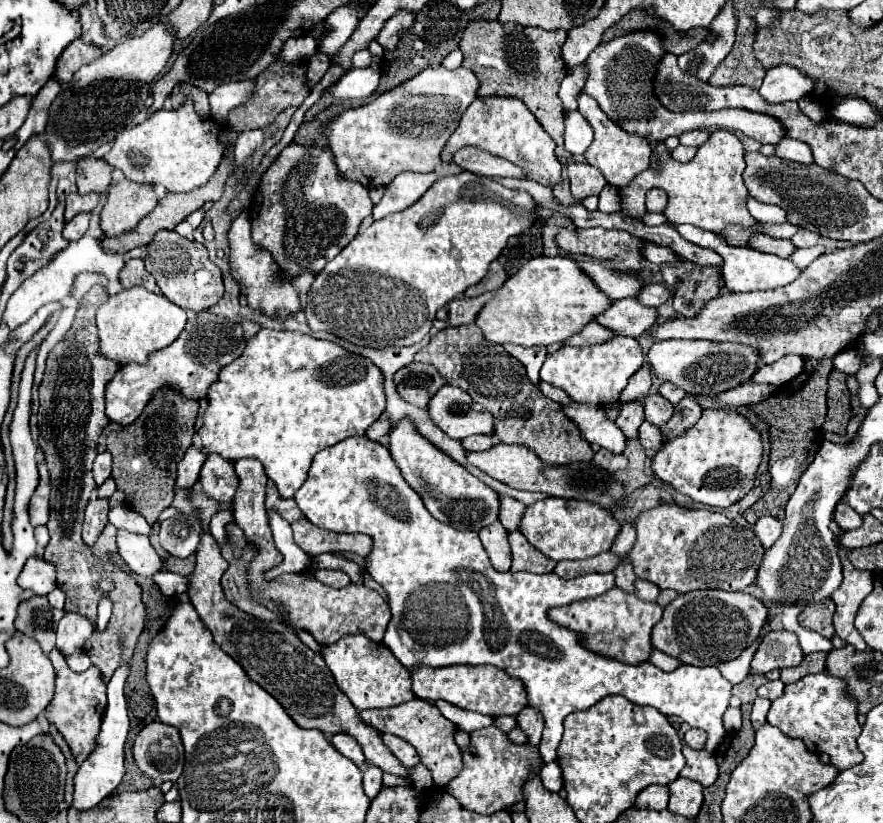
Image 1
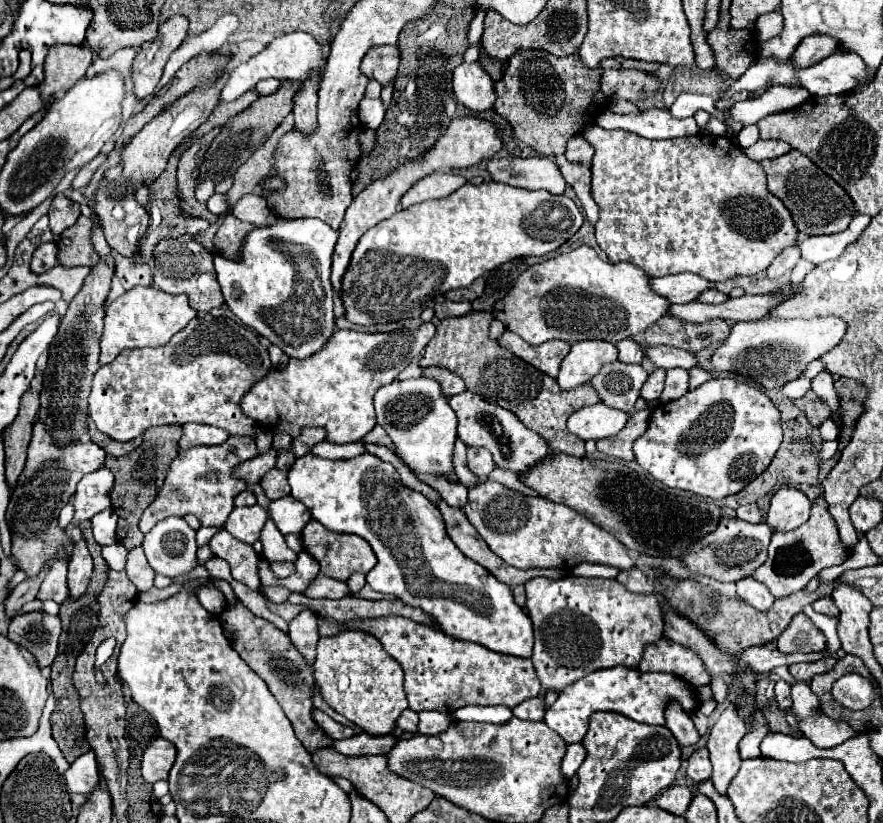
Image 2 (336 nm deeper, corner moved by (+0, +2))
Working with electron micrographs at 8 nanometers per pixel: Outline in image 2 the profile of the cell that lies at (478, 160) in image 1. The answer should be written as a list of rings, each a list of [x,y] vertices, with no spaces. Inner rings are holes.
[[[500,157],[488,163],[488,171],[494,181],[514,185],[520,189],[544,189],[554,195],[562,195],[566,181],[558,165],[548,157]]]

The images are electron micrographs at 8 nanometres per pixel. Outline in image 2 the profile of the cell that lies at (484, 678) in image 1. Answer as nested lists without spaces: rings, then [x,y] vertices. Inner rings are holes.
[[[388,615],[378,619],[364,621],[348,621],[336,623],[334,619],[318,619],[320,637],[332,637],[342,631],[364,631],[374,635],[384,651],[394,657],[404,669],[406,681],[404,691],[410,703],[410,709],[420,711],[442,711],[454,713],[466,705],[506,705],[514,707],[530,697],[538,697],[540,681],[534,673],[530,659],[518,659],[510,655],[494,653],[478,643],[466,643],[442,633],[436,627],[414,623],[406,617]]]

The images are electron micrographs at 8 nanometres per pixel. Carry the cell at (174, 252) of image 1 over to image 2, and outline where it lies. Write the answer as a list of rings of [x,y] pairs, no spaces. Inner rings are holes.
[[[166,239],[160,241],[154,249],[154,285],[166,293],[178,295],[184,293],[190,297],[190,307],[202,313],[208,313],[214,307],[222,307],[222,291],[216,281],[212,253],[200,245],[198,241],[178,241],[178,239]]]

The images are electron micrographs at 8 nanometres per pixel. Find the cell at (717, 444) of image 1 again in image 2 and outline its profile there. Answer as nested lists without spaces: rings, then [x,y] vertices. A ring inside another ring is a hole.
[[[710,379],[708,383],[690,389],[676,401],[660,403],[650,417],[648,429],[634,441],[634,459],[654,479],[666,487],[684,489],[708,499],[724,499],[742,491],[758,477],[774,459],[782,443],[780,413],[774,403],[756,387],[736,379]]]

